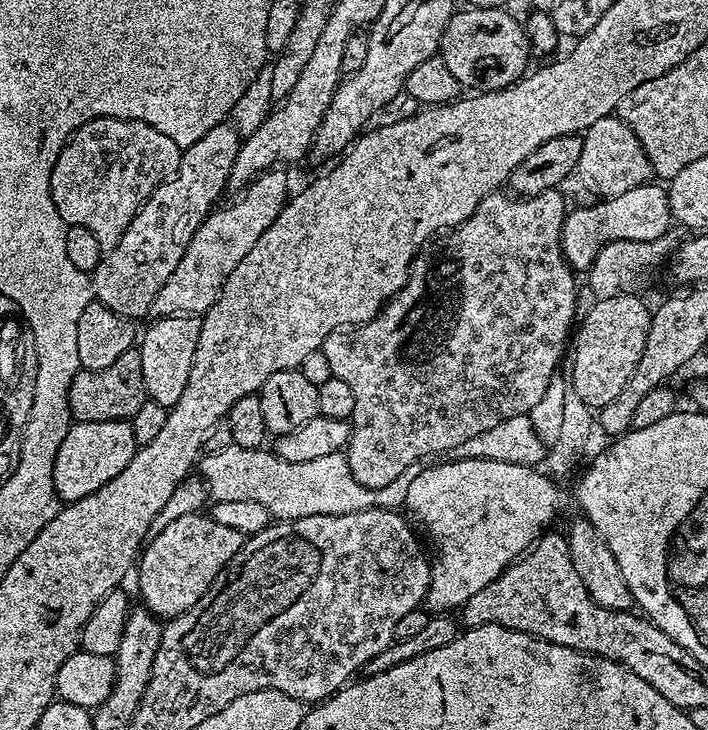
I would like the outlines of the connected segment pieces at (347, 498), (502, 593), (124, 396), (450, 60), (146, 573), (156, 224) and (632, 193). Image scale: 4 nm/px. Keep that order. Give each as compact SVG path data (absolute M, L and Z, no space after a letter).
M235 446L224 448L220 452L209 452L199 461L198 472L204 475L203 483L206 485L206 491L213 501L225 500L231 502L235 499L252 499L254 502L260 502L262 506L268 508L269 513L277 521L297 520L306 518L314 514L350 514L358 510L367 508L390 508L399 509L406 498L406 490L410 490L410 482L418 478L421 465L415 464L406 470L390 486L385 488L367 488L362 486L350 474L348 458L344 452L335 452L326 454L326 458L314 458L314 462L286 462L276 457L275 451L268 450L264 452L263 447L259 448L237 448Z
M563 535L547 536L537 539L534 547L510 564L506 571L498 574L498 578L494 578L490 586L482 586L482 590L478 590L474 598L464 603L462 615L465 629L497 624L545 640L547 636L552 636L552 628L556 628L556 632L560 632L560 636L556 636L556 641L568 640L568 648L572 645L572 640L576 640L576 636L584 632L584 616L592 616L593 604L584 604L586 586L582 578L578 578L578 570L574 570L567 539Z
M133 346L126 350L106 370L79 371L74 374L70 382L68 405L73 421L82 422L110 422L111 420L131 421L138 410L142 410L144 401L148 399L146 382L142 378L142 358L139 347Z
M465 7L465 12L453 11L440 39L438 53L446 70L460 83L461 89L478 92L497 92L515 84L529 71L528 33L525 25L511 16L511 11L502 8Z
M208 514L187 516L170 522L170 526L166 526L166 530L155 533L145 543L138 556L138 571L135 576L137 575L136 580L140 583L140 596L144 599L141 600L143 607L157 618L180 616L186 610L190 610L194 606L194 602L198 602L198 598L202 598L202 594L206 594L206 590L210 590L214 578L218 578L220 571L231 562L234 554L238 554L238 550L244 547L245 539L244 534L222 526Z
M225 122L181 151L178 171L152 191L130 226L126 226L122 238L101 255L98 266L90 273L90 292L95 303L133 322L151 313L158 290L162 290L166 278L182 262L190 238L213 211L224 188L229 187L230 170L241 143L241 135L231 123Z
M647 182L616 197L593 201L594 204L571 209L565 215L560 249L573 271L586 272L601 249L612 241L658 241L668 234L674 220L668 192L662 184L654 183Z

